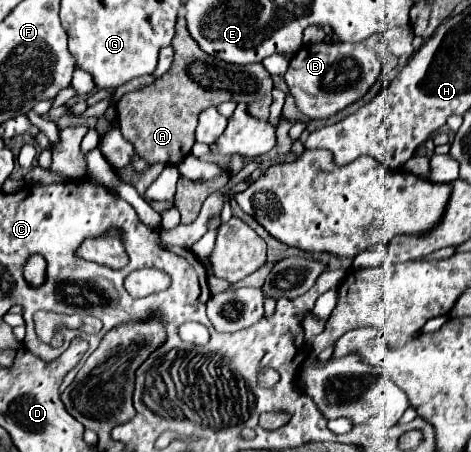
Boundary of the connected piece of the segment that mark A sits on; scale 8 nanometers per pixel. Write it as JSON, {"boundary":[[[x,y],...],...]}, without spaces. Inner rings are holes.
{"boundary":[[[178,16],[176,34],[172,38],[174,60],[172,68],[154,80],[154,84],[128,92],[116,104],[118,124],[122,118],[122,134],[130,138],[138,154],[146,158],[150,164],[178,164],[180,158],[190,154],[194,142],[194,128],[198,114],[208,106],[218,106],[222,102],[244,102],[248,106],[248,114],[258,120],[268,120],[268,110],[272,104],[272,78],[268,70],[260,64],[224,64],[200,50],[200,46],[192,40],[186,30],[186,18]]]}

